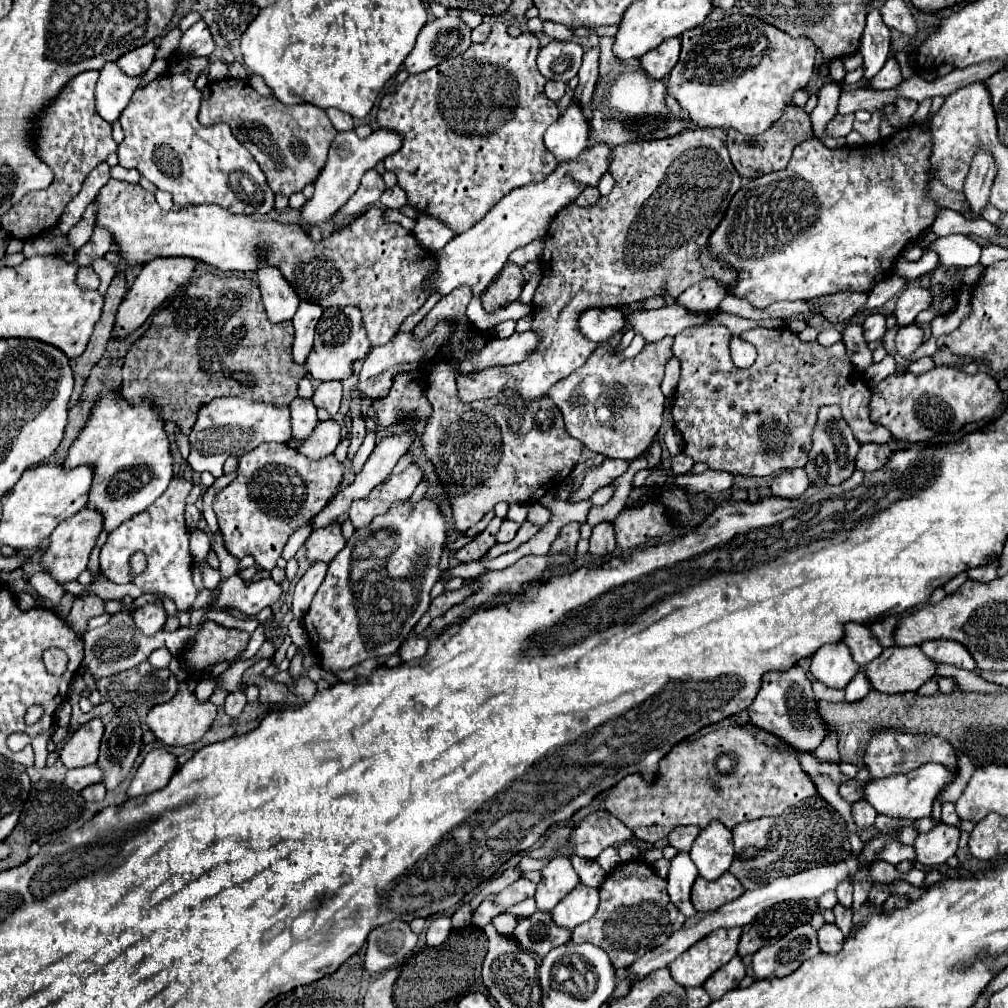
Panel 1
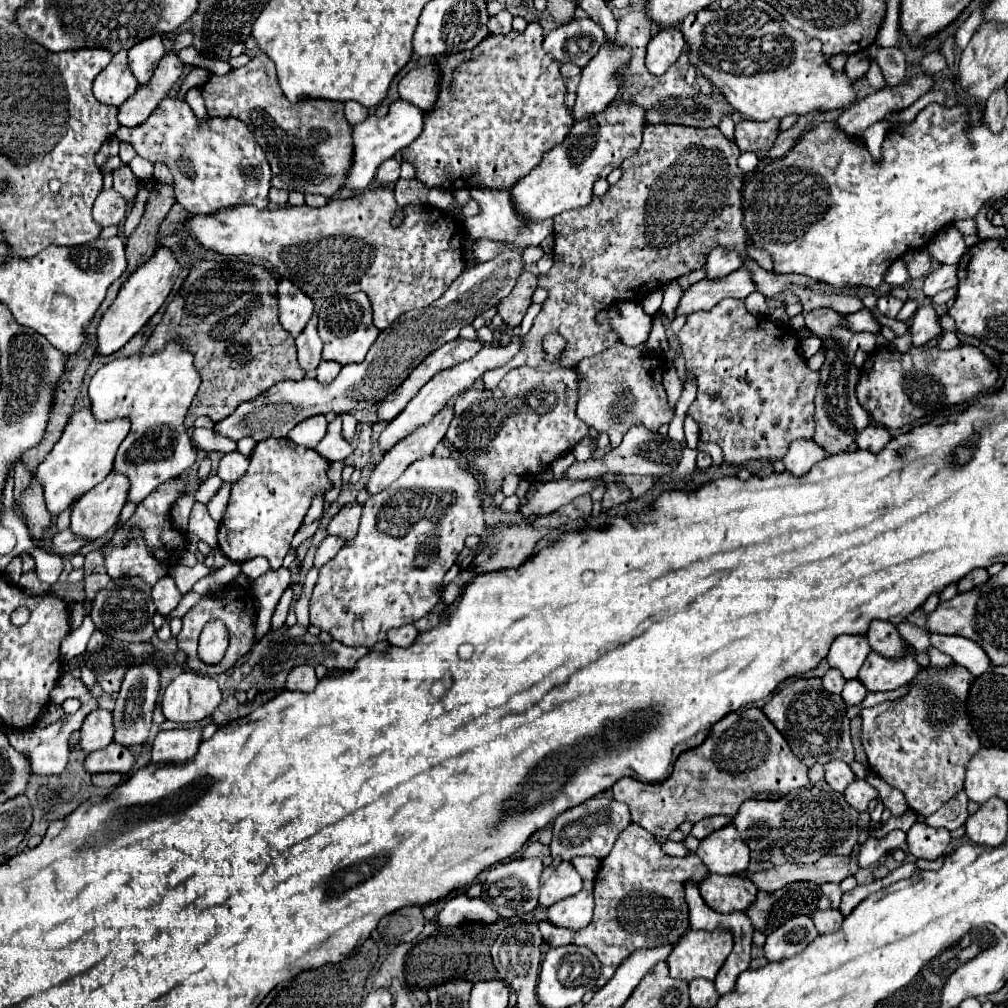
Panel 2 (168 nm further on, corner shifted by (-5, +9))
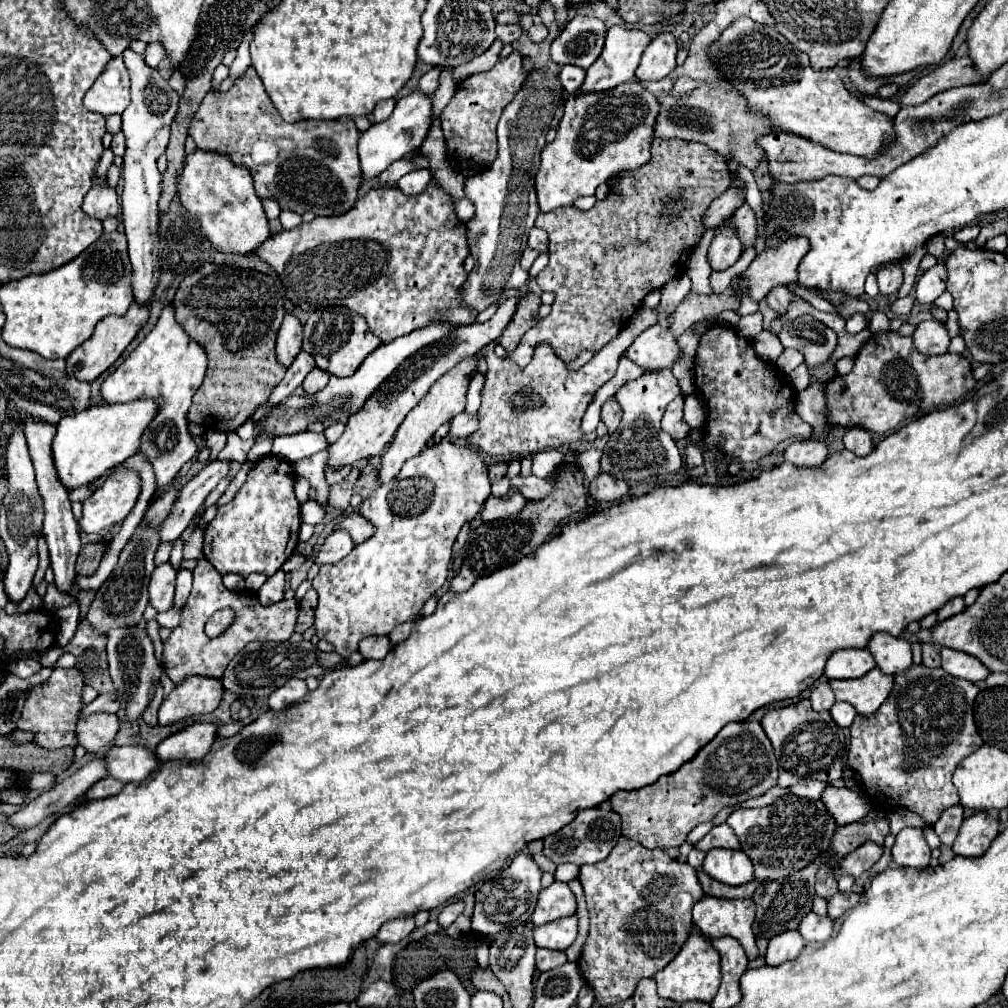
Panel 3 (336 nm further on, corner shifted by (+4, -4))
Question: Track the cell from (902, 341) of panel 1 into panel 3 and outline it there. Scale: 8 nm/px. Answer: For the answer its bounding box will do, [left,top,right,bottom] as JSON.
[911,320,951,356]

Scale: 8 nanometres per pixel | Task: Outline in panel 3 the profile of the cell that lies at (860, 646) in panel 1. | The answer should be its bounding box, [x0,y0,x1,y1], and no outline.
[867,632,911,674]

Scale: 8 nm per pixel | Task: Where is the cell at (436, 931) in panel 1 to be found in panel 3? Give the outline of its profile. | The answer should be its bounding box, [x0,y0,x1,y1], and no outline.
[439,902,463,930]

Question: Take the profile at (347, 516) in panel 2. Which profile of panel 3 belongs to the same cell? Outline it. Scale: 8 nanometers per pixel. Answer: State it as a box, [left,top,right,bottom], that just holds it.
[335,510,371,544]

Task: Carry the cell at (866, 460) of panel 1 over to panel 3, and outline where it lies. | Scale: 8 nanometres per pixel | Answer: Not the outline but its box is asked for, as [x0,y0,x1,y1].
[843,428,873,456]

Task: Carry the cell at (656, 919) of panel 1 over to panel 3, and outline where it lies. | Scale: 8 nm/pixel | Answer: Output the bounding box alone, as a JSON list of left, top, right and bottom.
[579,836,703,1006]

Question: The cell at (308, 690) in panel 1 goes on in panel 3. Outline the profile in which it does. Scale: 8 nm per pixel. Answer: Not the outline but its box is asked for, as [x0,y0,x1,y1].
[269,678,307,710]

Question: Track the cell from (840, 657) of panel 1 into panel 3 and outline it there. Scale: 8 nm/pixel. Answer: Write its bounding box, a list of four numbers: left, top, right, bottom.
[825,650,875,680]

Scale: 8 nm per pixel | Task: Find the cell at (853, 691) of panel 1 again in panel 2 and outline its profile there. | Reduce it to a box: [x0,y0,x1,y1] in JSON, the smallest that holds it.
[842,679,866,705]

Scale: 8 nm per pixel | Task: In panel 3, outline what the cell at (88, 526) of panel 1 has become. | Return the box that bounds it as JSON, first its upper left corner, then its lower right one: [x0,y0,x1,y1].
[79,470,141,534]

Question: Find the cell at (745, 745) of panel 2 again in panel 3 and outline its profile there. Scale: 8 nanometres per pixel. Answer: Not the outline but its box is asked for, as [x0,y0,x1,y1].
[609,720,777,850]

